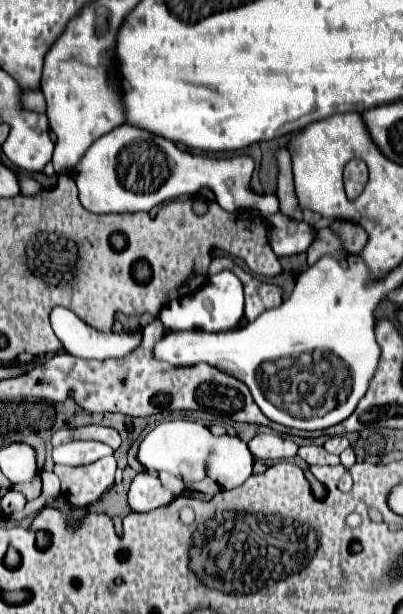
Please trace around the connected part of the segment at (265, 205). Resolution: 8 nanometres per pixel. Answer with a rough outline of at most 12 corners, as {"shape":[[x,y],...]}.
{"shape":[[122,124],[76,166],[94,214],[148,212],[210,188],[226,212],[276,214],[252,156],[212,158]]}

